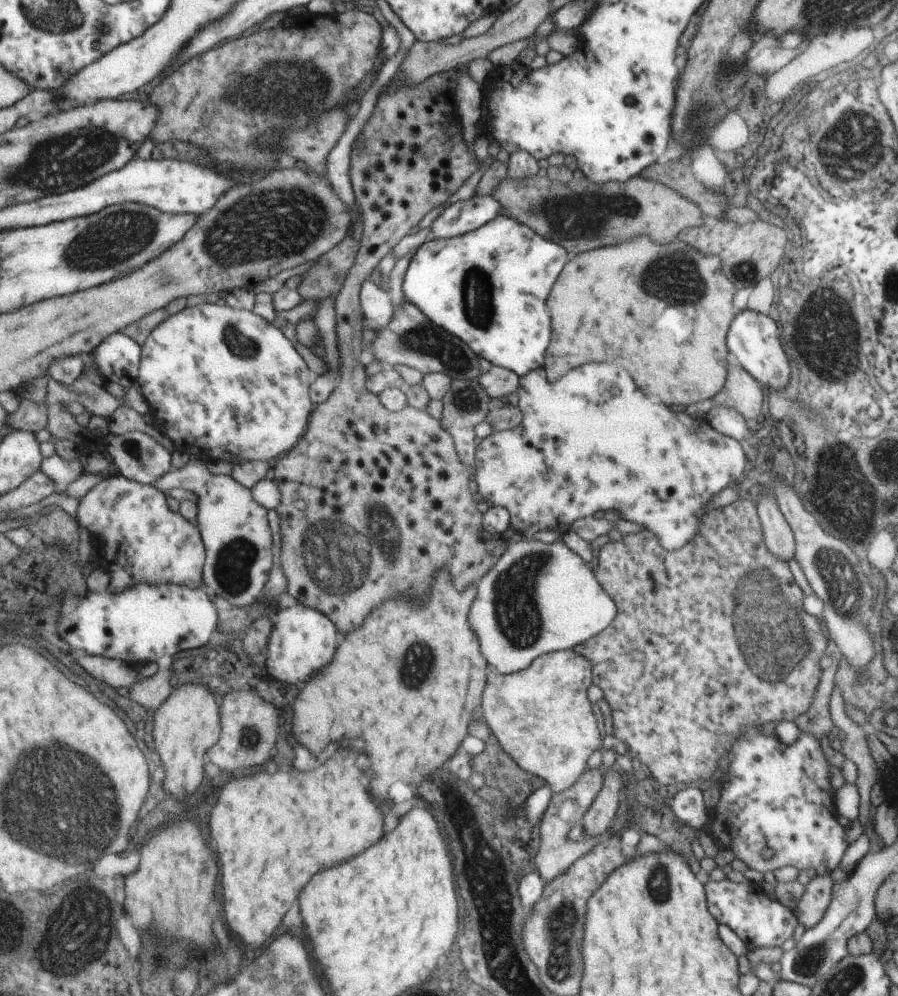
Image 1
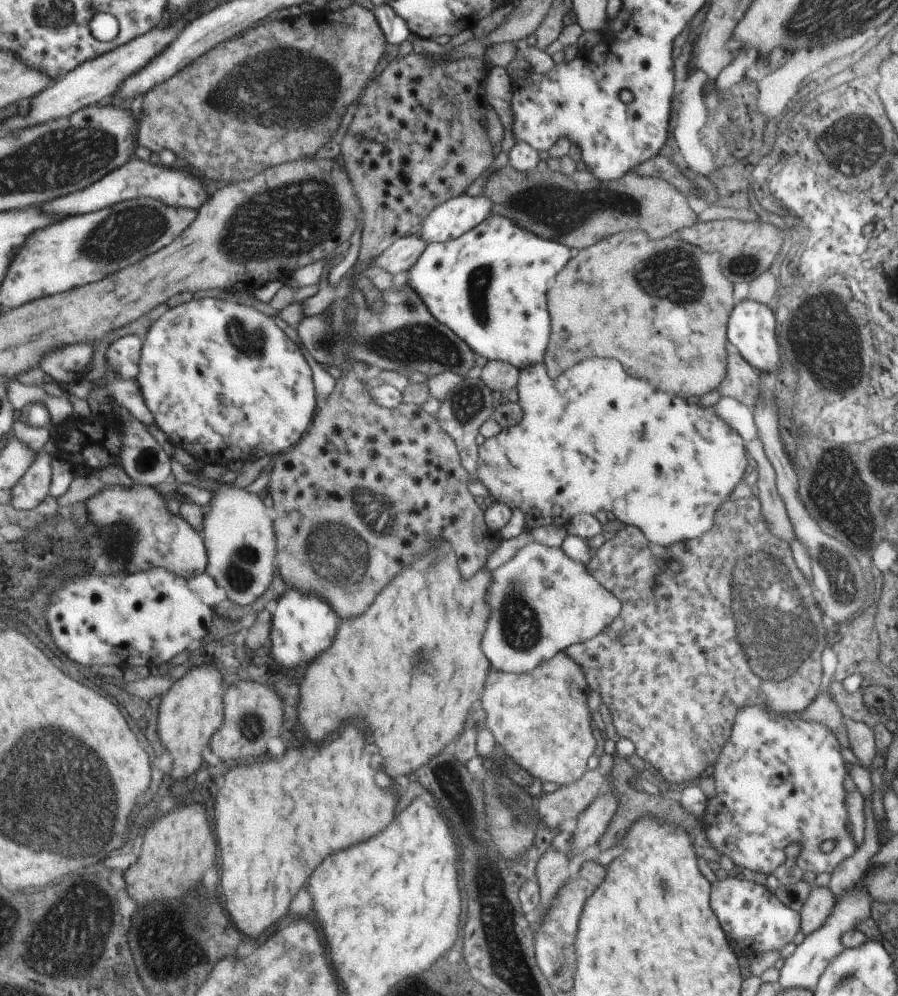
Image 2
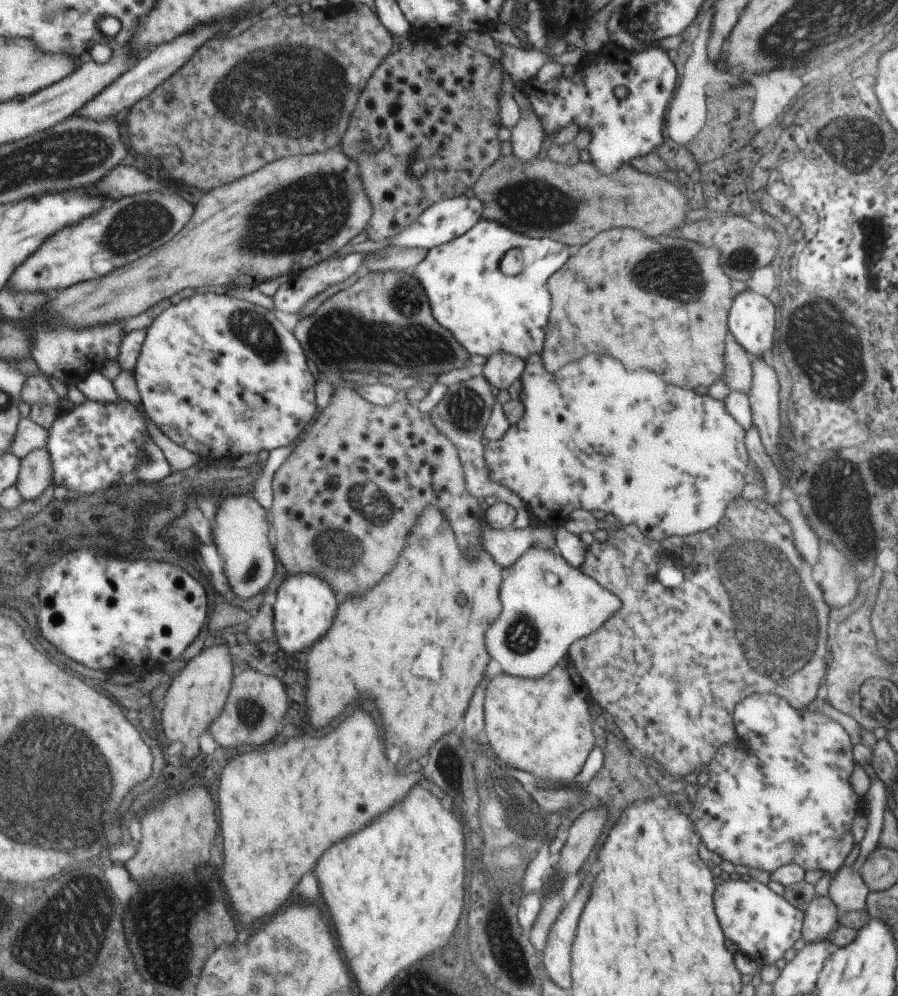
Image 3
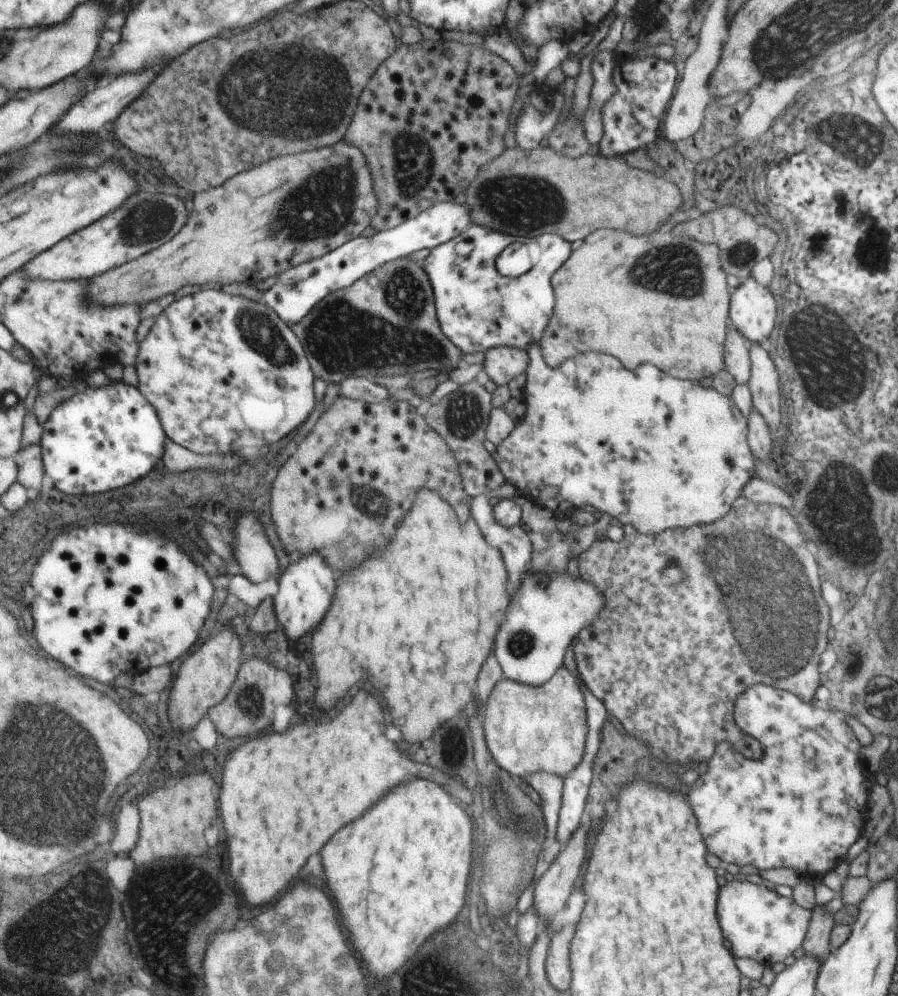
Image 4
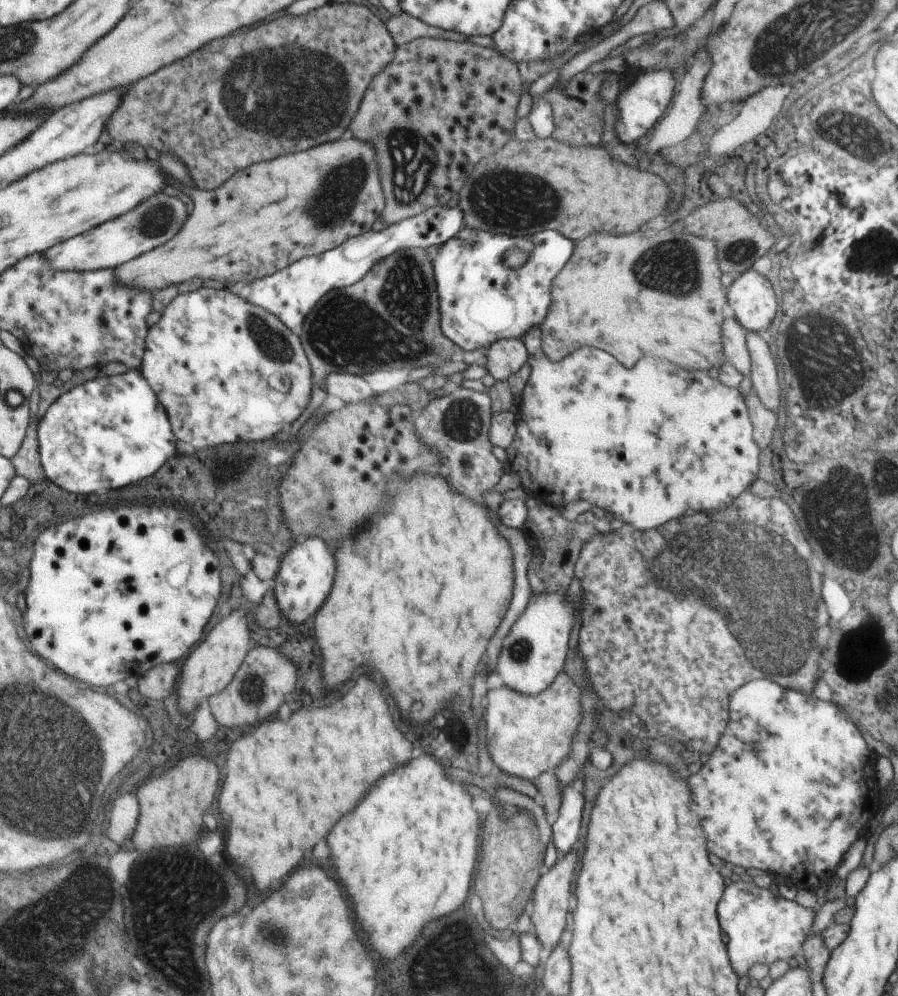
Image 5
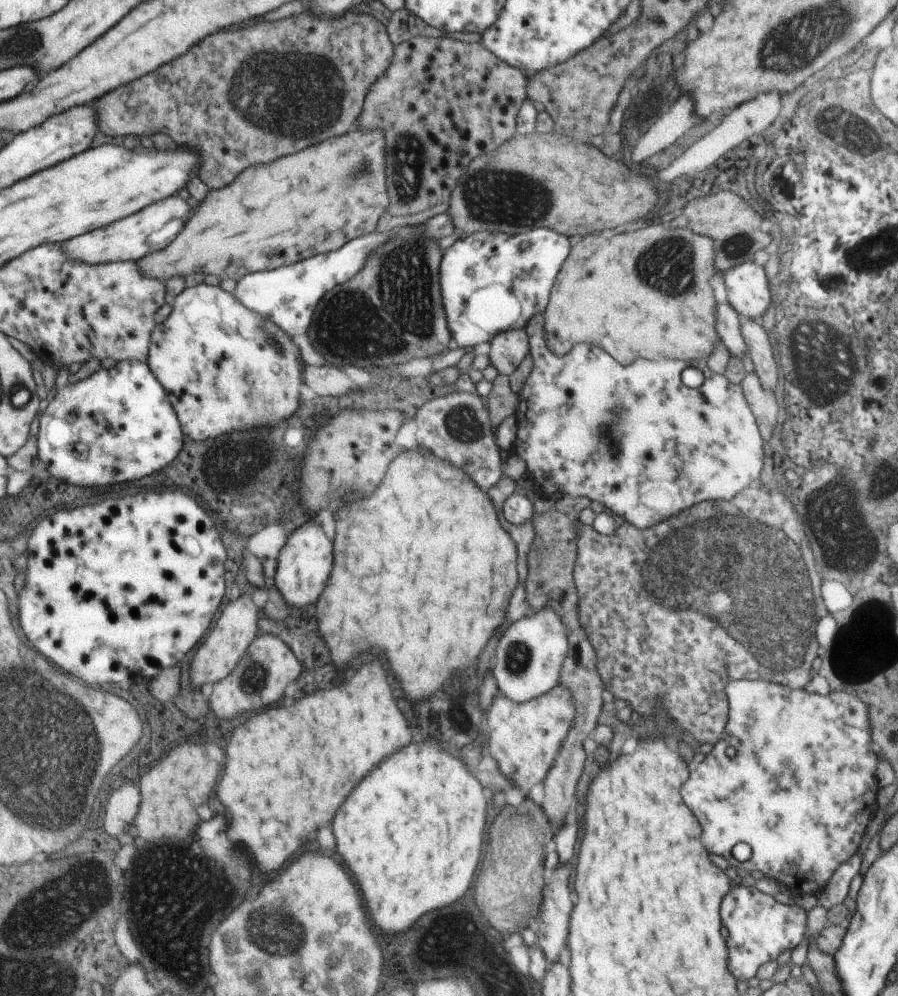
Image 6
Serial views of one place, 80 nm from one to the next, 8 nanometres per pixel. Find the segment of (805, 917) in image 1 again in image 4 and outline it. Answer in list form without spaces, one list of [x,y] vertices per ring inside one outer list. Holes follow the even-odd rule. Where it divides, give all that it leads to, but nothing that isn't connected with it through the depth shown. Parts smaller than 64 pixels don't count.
[[[816,904],[811,910],[811,919],[802,944],[805,954],[817,956],[821,964],[832,949],[829,938],[831,930],[836,925],[833,915],[825,910],[822,905]]]

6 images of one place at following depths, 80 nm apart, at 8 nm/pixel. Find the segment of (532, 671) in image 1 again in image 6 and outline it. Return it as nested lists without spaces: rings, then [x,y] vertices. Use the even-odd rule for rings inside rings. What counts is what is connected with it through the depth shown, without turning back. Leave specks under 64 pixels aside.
[[[560,684],[542,697],[524,704],[516,704],[500,695],[494,697],[483,723],[488,730],[488,748],[496,758],[501,774],[524,794],[524,798],[530,798],[531,788],[544,782],[555,765],[564,740],[572,729],[573,719],[572,694]]]

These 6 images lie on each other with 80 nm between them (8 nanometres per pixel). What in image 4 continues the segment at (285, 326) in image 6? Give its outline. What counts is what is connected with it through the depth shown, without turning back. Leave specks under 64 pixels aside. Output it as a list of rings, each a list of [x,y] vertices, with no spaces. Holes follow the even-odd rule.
[[[448,201],[433,204],[418,216],[405,220],[393,229],[377,232],[367,238],[360,236],[320,258],[288,269],[279,276],[277,283],[270,290],[262,292],[262,300],[258,302],[269,306],[284,322],[297,323],[307,316],[327,294],[354,284],[365,274],[388,261],[407,257],[422,248],[432,250],[456,238],[472,224],[472,212],[468,203],[458,204]]]

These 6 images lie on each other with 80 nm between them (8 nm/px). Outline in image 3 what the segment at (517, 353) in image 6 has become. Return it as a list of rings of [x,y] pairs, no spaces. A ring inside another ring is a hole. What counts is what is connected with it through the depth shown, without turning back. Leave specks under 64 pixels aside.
[[[496,353],[487,358],[483,366],[483,375],[492,387],[508,389],[516,379],[521,378],[525,362],[506,353]]]

